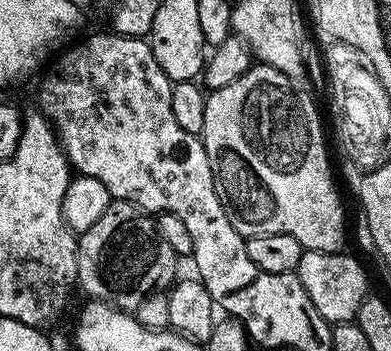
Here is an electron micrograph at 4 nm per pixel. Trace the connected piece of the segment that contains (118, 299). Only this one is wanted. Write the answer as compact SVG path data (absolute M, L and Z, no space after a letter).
M114 200L98 216L98 220L76 240L76 281L79 289L88 293L89 299L105 302L118 310L135 312L151 295L163 291L169 284L177 281L176 262L178 256L158 232L153 215L145 212L132 202Z

